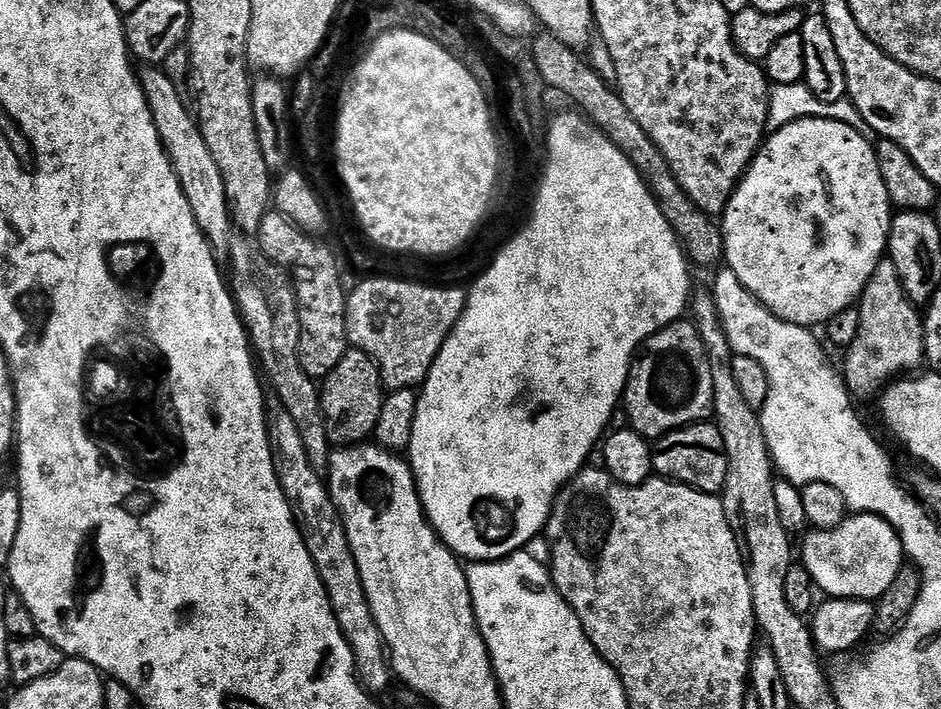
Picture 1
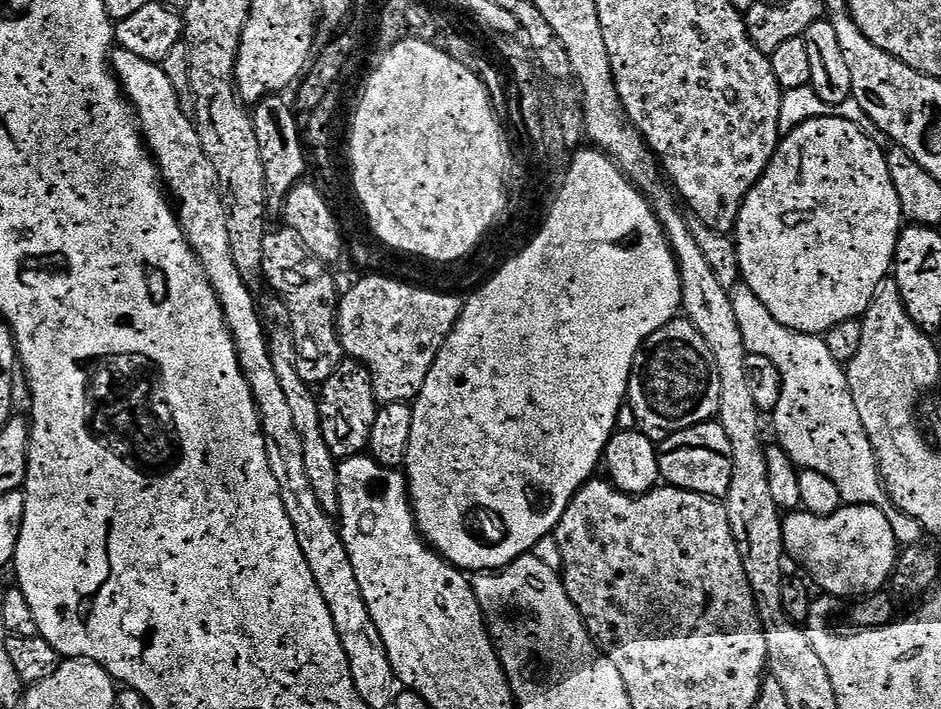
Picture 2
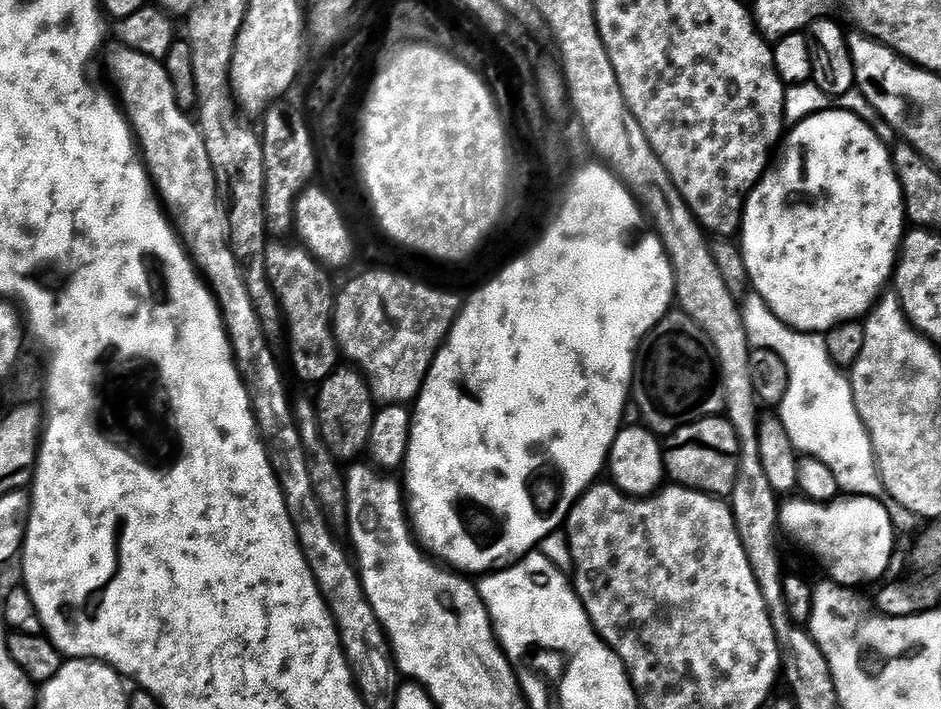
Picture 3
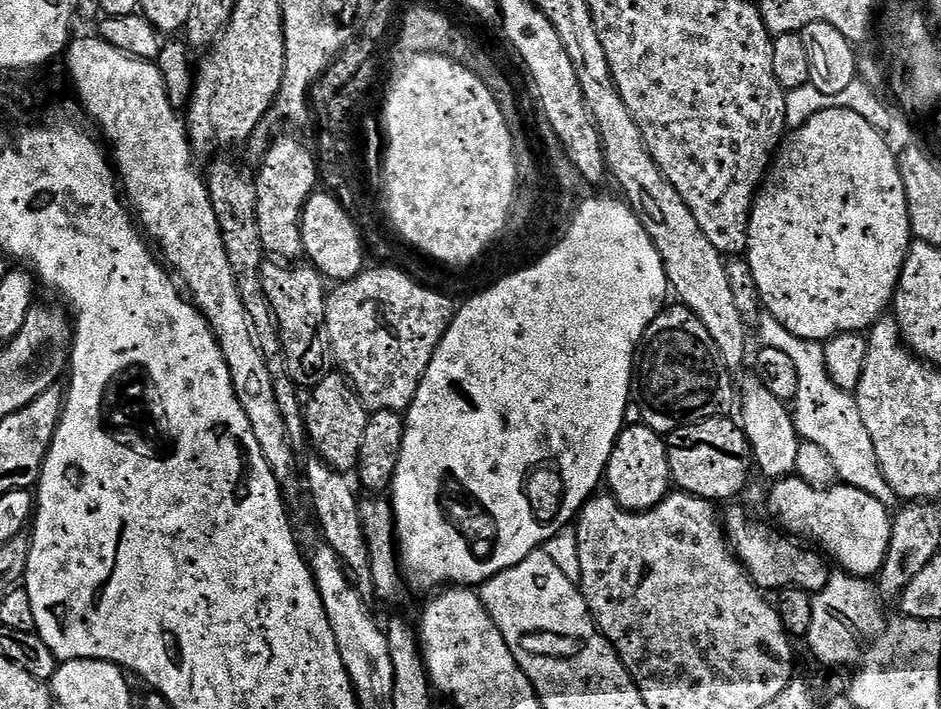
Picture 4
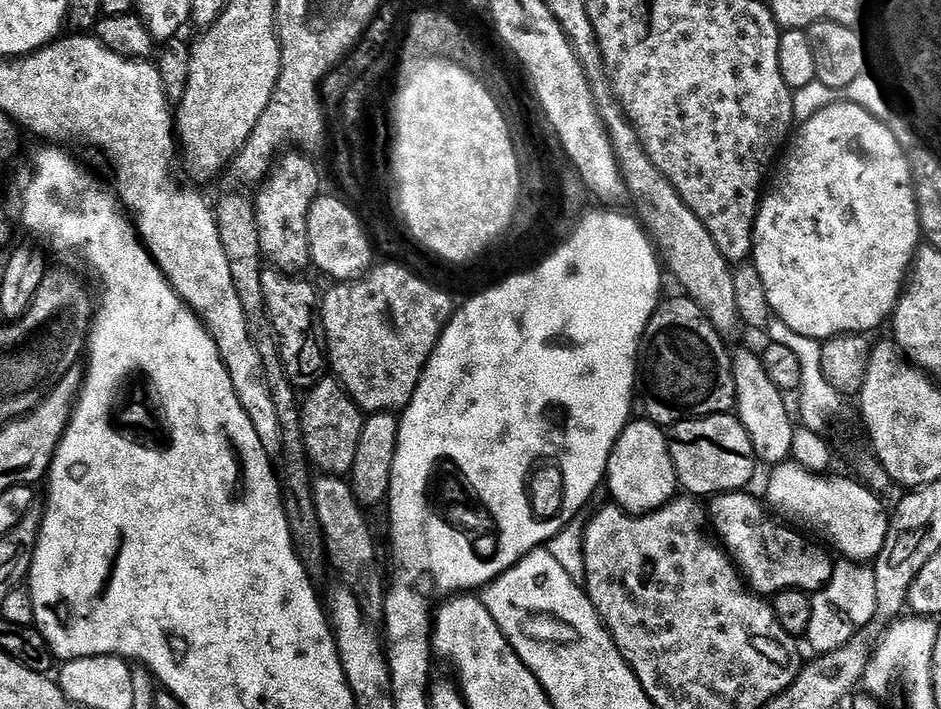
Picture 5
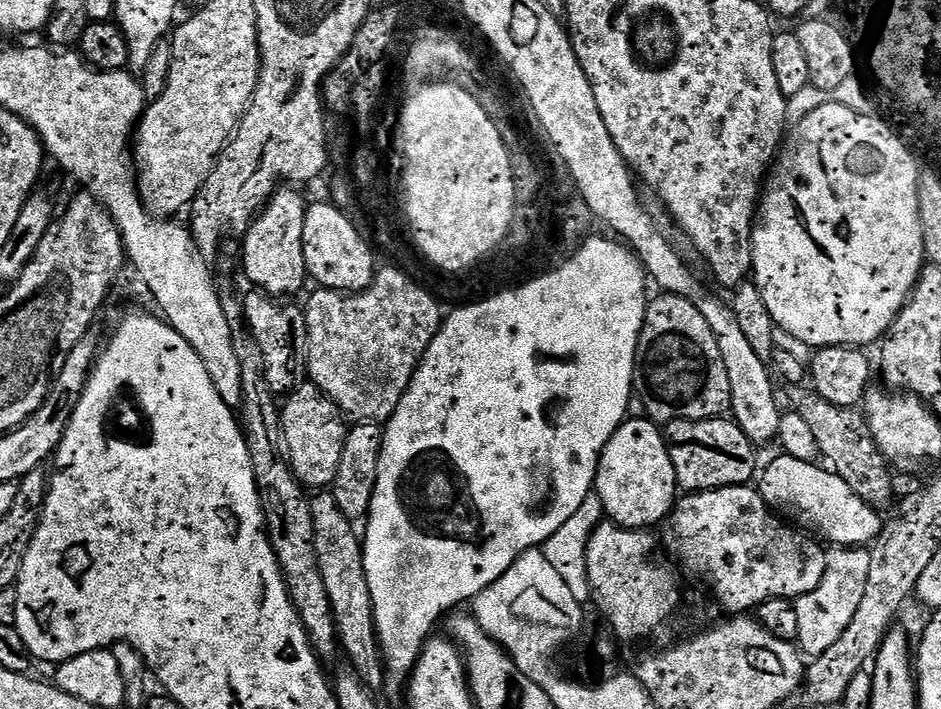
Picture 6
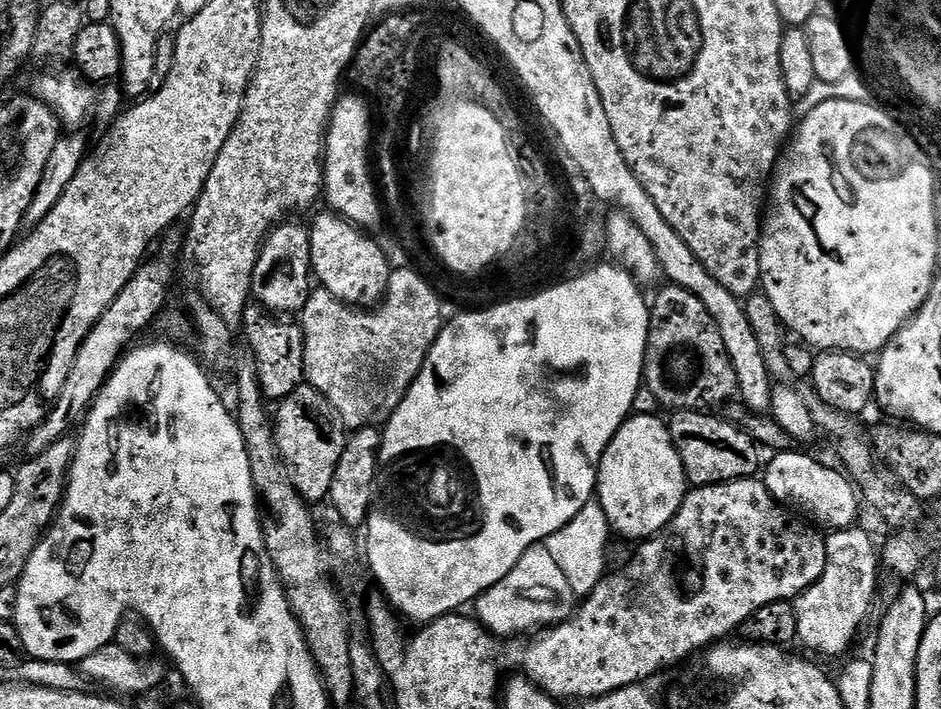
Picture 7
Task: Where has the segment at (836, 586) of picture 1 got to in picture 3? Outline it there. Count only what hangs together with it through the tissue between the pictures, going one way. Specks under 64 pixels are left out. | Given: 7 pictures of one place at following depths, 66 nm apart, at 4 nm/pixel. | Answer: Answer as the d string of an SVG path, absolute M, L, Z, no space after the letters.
M845 495L828 503L818 503L797 497L779 505L779 529L783 535L785 533L812 552L813 558L828 571L826 576L829 581L842 587L859 589L860 584L883 581L883 576L889 575L892 553L897 551L898 544L896 528L888 513L889 505L883 499Z

